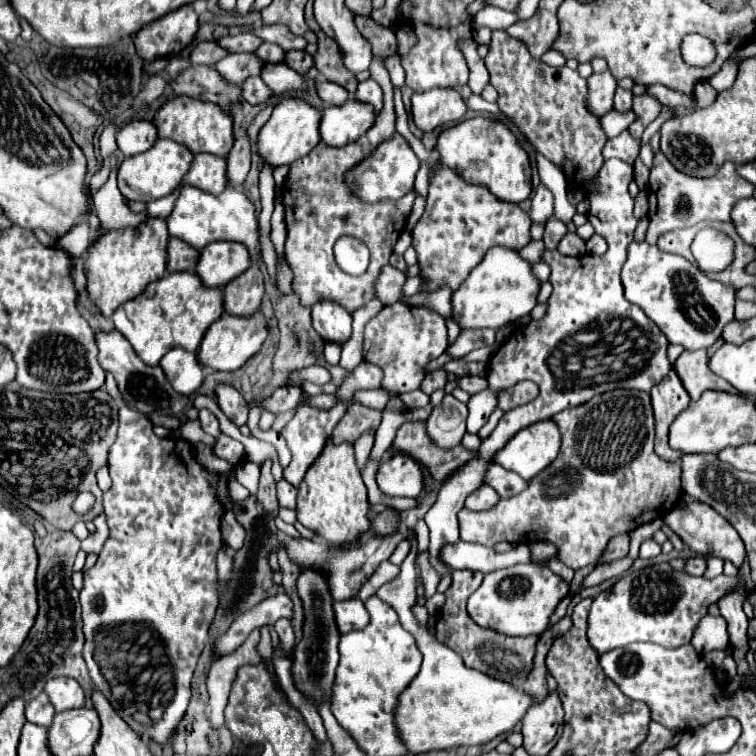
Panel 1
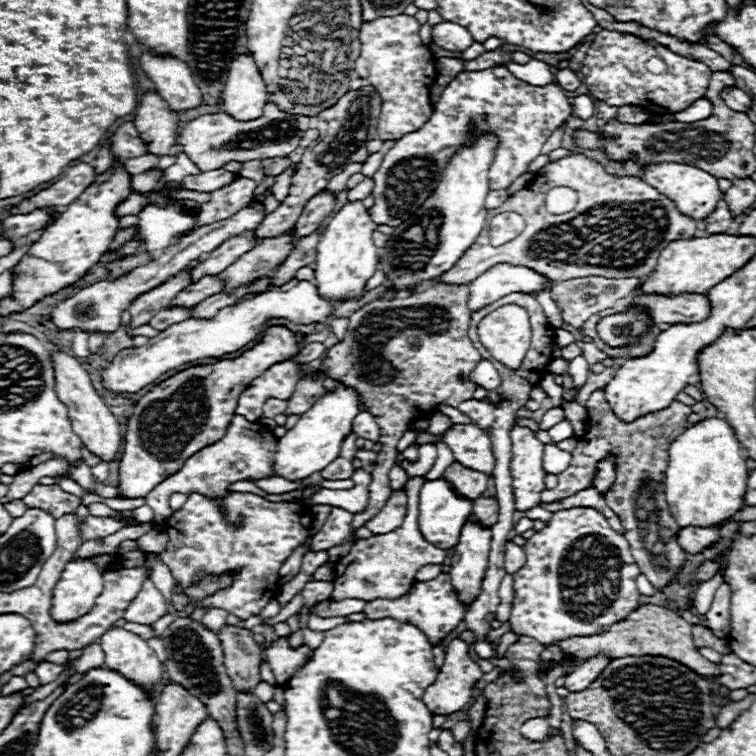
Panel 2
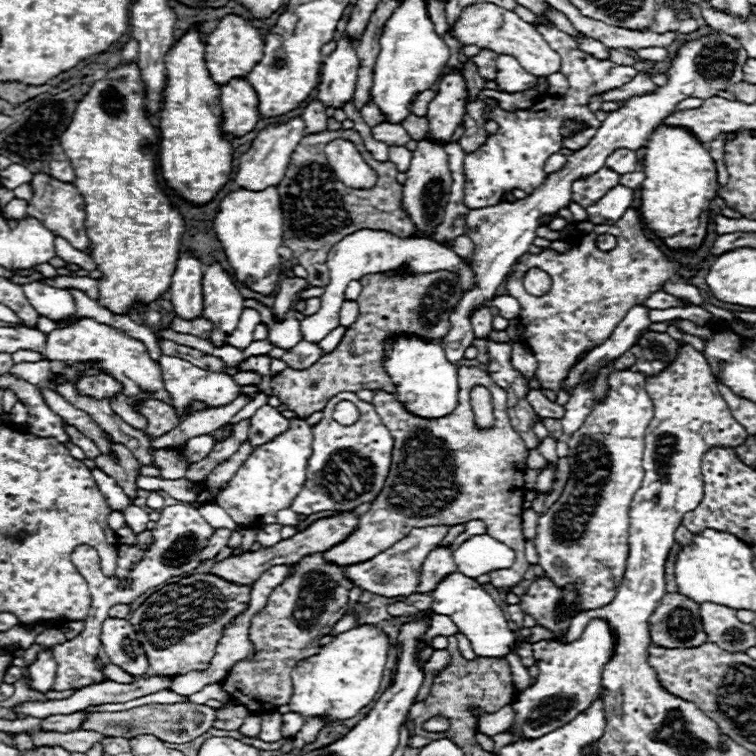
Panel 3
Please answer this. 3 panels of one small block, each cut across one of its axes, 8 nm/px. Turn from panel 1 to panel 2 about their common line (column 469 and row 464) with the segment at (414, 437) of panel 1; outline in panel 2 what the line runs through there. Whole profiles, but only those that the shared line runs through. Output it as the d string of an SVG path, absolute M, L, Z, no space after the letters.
M452 462L446 468L444 478L446 478L446 482L450 482L450 486L454 486L456 494L462 494L462 498L476 500L486 490L486 484L488 484L490 476L486 476L484 472L466 468L458 462Z

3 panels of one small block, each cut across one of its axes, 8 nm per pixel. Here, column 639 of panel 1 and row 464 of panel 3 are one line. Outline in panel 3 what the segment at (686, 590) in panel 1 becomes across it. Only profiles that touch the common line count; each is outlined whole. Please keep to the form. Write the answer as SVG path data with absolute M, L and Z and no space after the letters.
M618 370L608 376L606 398L594 404L594 410L588 414L582 428L578 428L568 438L568 456L572 458L574 476L568 478L566 488L558 498L558 502L554 502L548 508L548 512L538 518L534 544L538 550L538 564L544 568L548 576L554 578L554 582L558 582L558 586L564 586L568 582L578 584L578 592L582 598L582 602L578 604L578 612L610 604L624 578L626 558L628 558L628 526L630 526L628 510L644 478L644 468L642 468L644 430L648 428L652 418L654 418L654 406L646 392L646 376L634 370Z

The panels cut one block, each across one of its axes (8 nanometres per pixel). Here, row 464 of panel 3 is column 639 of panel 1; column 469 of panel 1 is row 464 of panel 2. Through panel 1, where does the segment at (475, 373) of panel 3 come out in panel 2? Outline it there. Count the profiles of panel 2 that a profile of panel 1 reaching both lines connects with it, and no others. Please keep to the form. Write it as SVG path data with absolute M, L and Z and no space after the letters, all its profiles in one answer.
M514 426L510 430L512 438L512 490L516 510L526 512L540 504L540 492L544 490L546 470L542 468L542 442L532 430Z

